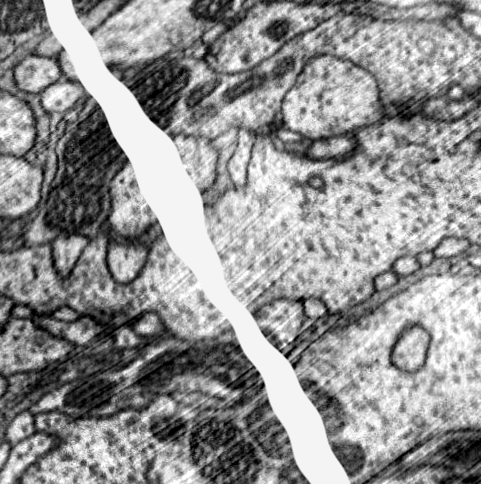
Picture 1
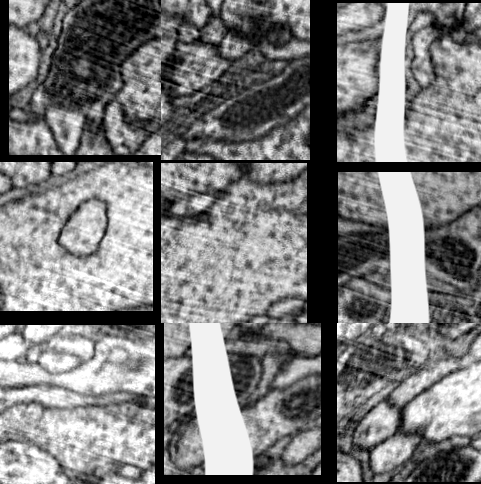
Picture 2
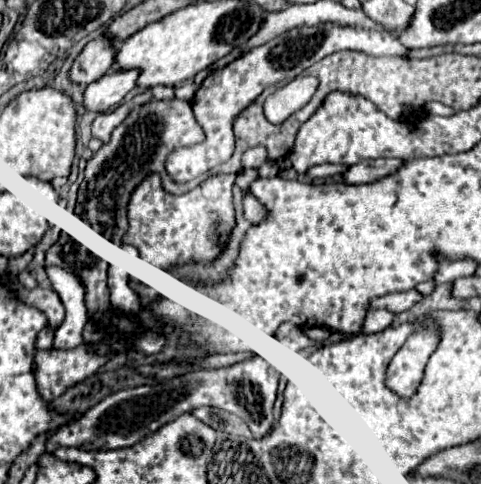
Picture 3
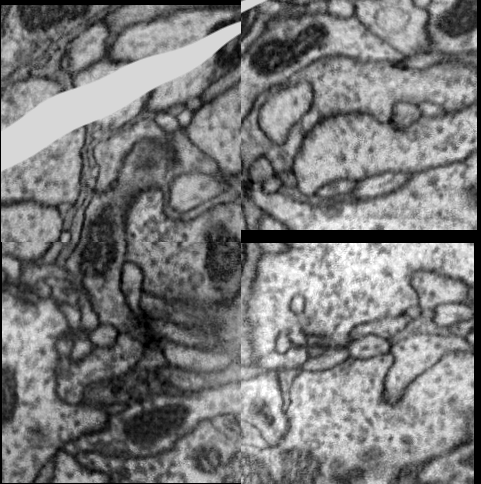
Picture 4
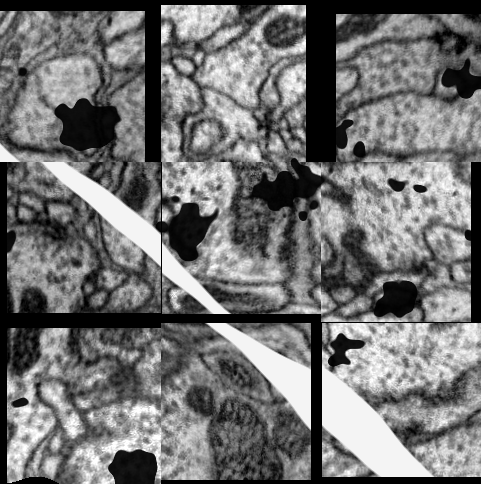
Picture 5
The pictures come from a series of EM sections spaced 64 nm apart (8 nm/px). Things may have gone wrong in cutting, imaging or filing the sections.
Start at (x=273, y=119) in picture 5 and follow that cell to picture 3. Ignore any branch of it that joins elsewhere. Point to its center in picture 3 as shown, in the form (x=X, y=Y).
(x=285, y=58)

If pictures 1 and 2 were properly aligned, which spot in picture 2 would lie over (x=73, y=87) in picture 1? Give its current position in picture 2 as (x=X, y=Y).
(x=400, y=450)

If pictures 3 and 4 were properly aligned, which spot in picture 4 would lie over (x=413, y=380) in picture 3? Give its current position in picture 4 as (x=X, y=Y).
(x=404, y=397)

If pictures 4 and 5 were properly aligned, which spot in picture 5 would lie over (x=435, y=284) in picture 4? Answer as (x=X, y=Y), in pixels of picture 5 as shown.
(x=451, y=240)

